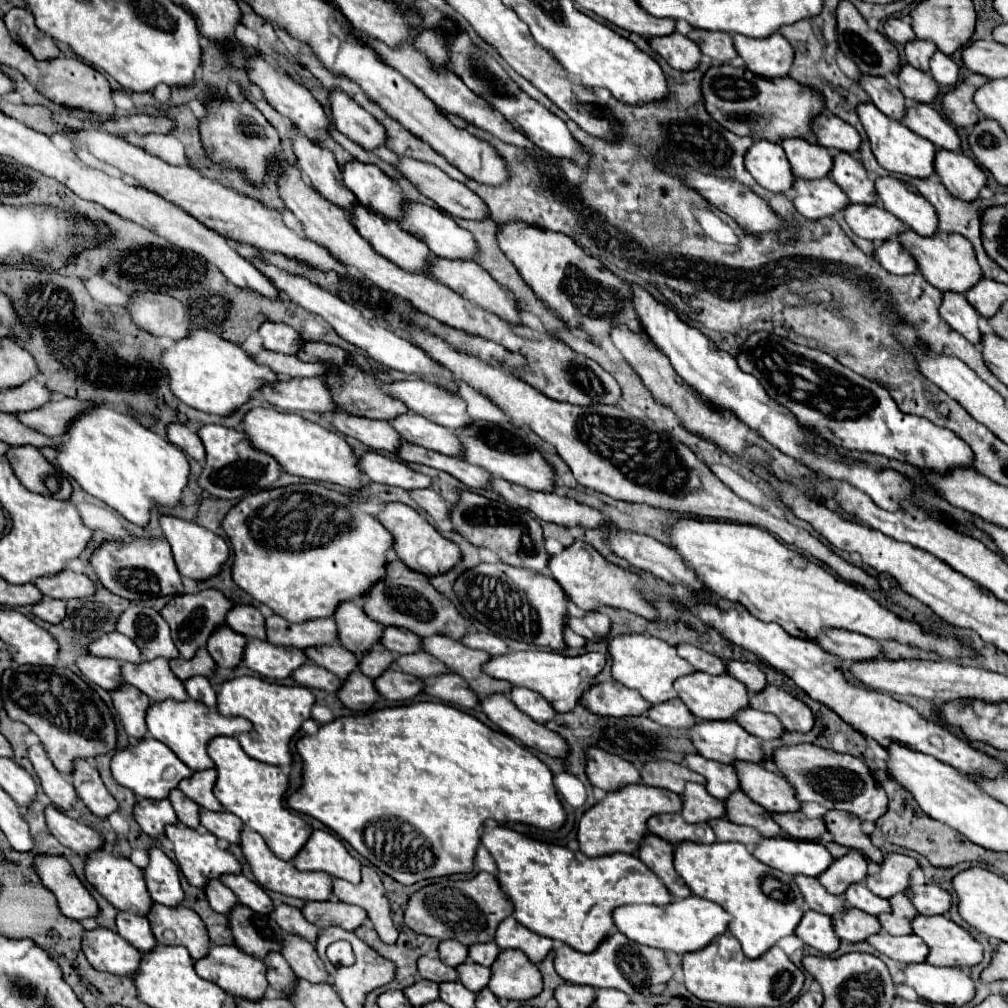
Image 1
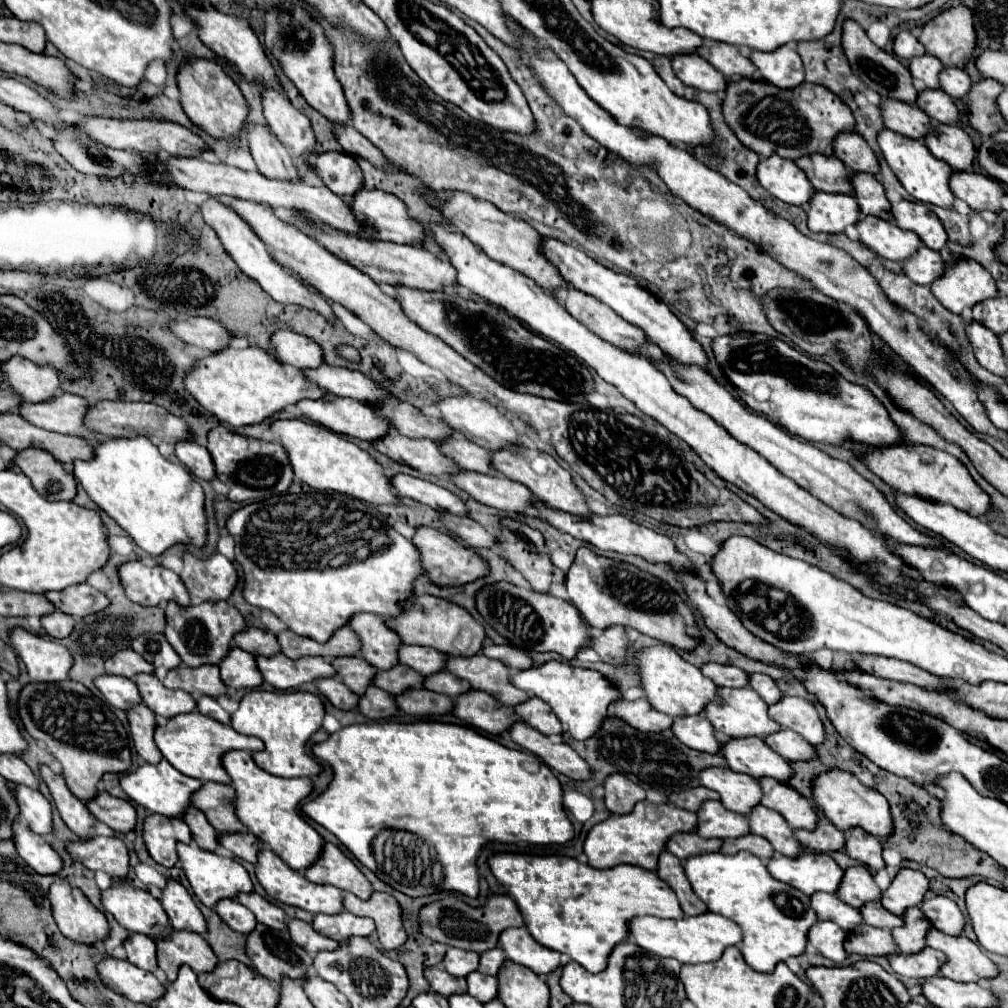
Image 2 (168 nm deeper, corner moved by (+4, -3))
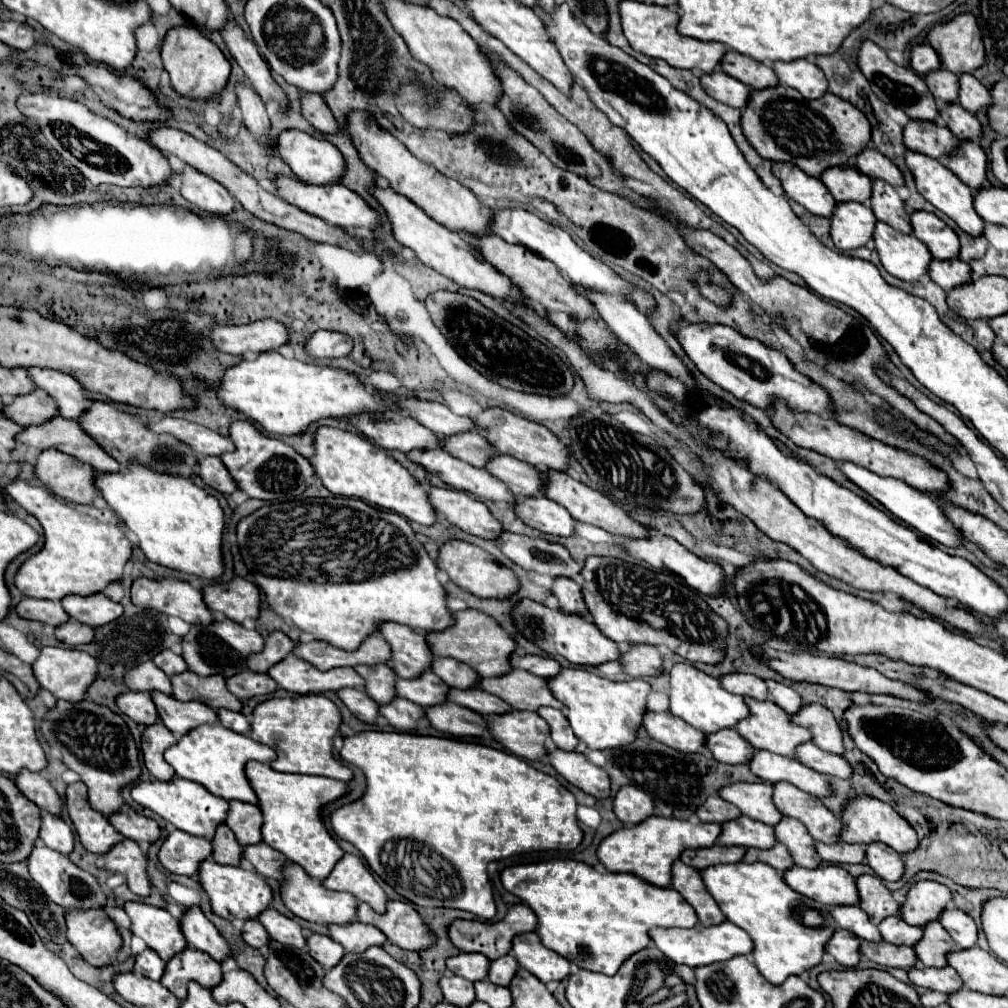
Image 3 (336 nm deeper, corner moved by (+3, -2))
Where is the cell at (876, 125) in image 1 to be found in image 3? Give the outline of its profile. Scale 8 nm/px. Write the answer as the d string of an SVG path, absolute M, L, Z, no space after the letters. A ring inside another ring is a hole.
M907 151L907 159L905 159L907 167L913 171L915 175L915 183L919 193L933 203L939 211L943 211L947 217L951 217L965 233L973 235L973 237L981 237L985 231L985 223L983 219L977 215L975 207L973 207L973 191L953 173L949 171L945 165L941 165L937 159L931 159L927 155L915 153L915 151Z

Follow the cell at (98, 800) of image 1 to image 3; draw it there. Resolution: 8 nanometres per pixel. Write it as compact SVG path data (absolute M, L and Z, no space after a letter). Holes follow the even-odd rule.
M131 807L129 813L127 811L119 811L115 815L109 815L111 825L127 839L133 839L137 843L145 841L145 843L155 843L161 837L161 829L157 825L157 821L137 815Z

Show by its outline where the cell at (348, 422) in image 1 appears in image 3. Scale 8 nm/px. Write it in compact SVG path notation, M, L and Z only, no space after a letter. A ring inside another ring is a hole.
M411 451L407 457L413 463L425 467L429 473L439 475L447 485L459 491L467 491L481 499L489 499L493 503L509 507L517 503L517 497L509 491L509 487L503 481L499 481L483 469L471 467L461 459L455 459L447 451Z

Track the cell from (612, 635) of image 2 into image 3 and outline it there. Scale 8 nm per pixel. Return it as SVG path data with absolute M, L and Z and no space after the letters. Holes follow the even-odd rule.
M635 645L623 653L621 661L625 673L639 679L639 677L657 677L663 673L663 657L657 647L653 645Z

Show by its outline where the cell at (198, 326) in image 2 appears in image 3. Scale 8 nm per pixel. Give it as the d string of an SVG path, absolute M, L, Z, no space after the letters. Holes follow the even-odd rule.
M263 319L239 327L213 327L211 341L225 353L265 353L275 351L289 341L289 331L275 319Z

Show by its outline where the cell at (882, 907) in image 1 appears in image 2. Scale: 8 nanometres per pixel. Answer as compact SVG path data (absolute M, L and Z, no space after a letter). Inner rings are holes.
M868 902L868 904L862 904L860 908L860 914L864 918L866 924L870 926L876 926L876 928L896 928L898 924L902 924L902 918L888 912L886 908L882 908L880 902Z

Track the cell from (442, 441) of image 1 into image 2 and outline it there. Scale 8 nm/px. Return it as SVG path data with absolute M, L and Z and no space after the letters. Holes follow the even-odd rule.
M456 434L446 436L442 440L442 444L438 444L438 448L442 450L444 456L454 460L464 470L474 470L474 472L482 472L482 474L494 474L494 470L490 468L490 452L476 446L474 442L466 440L464 436L456 436Z

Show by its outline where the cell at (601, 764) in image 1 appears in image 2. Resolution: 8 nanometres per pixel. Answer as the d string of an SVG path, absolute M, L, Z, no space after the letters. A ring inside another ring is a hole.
M610 774L604 780L604 802L612 814L626 814L636 802L644 800L646 792L622 774Z

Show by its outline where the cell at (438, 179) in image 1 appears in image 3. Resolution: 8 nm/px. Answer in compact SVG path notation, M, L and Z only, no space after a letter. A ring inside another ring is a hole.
M303 93L301 95L301 115L323 133L333 133L341 129L341 123L327 111L327 103L323 103L323 97L319 93Z

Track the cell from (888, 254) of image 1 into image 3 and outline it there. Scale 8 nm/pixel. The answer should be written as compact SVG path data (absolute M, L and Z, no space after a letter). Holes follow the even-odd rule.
M951 259L951 261L931 261L931 275L929 275L937 285L941 285L945 291L951 291L955 287L973 283L973 271L969 263L961 259Z

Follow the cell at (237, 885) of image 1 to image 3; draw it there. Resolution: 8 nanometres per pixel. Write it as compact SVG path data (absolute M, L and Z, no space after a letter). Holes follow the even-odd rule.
M273 907L263 911L263 915L259 915L259 921L267 929L271 939L275 939L275 941L279 941L279 943L283 943L287 947L295 947L295 949L297 947L299 949L307 947L307 939L303 935L301 925L297 921L277 913Z

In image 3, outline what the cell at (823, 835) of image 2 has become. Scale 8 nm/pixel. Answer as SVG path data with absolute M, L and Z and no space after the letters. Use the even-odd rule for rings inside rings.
M817 843L817 853L823 861L833 863L833 865L845 865L845 863L863 863L865 859L865 847L863 845L851 845L851 843L835 843L835 845L825 845Z

